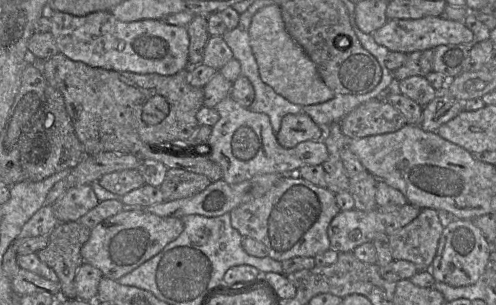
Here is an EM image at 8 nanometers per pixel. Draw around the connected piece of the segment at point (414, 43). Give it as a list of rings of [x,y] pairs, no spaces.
[[[440,16],[419,19],[387,19],[386,23],[371,35],[377,44],[386,47],[390,52],[405,54],[434,49],[439,45],[472,45],[475,43],[473,32],[462,21],[446,20]]]

